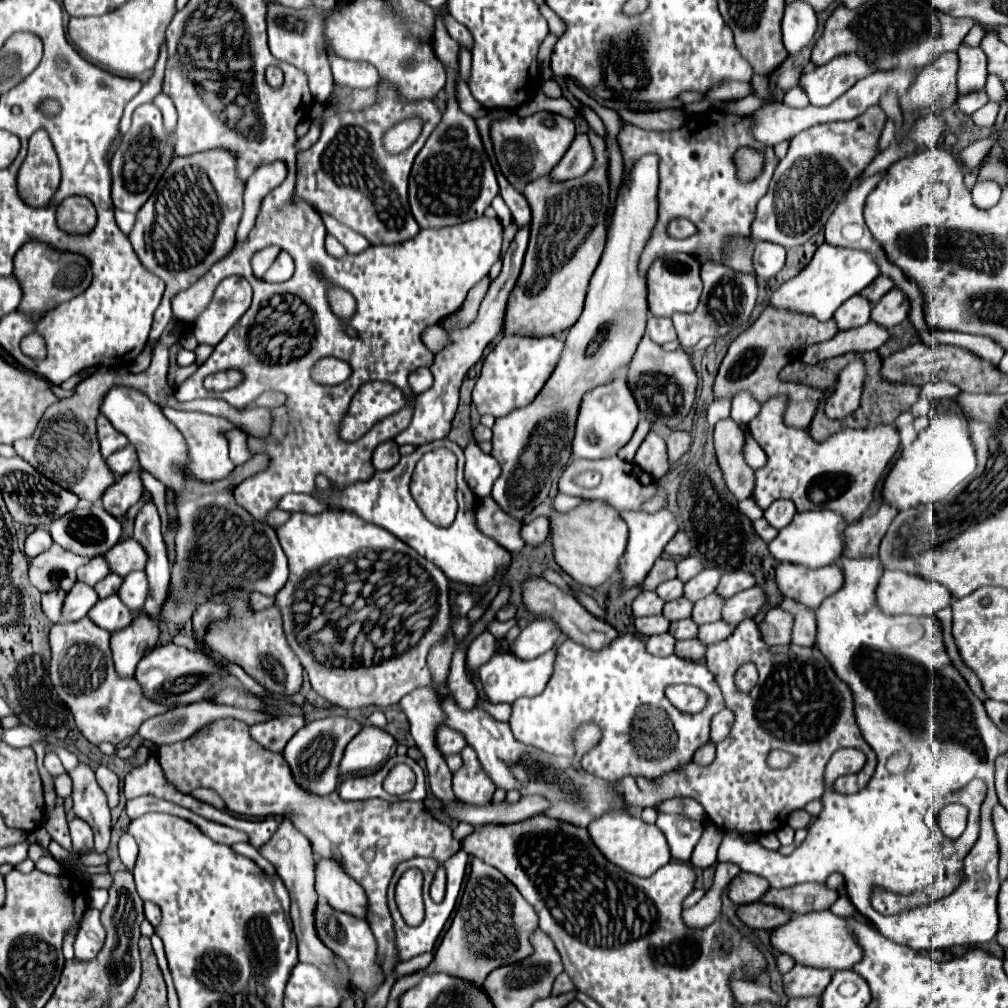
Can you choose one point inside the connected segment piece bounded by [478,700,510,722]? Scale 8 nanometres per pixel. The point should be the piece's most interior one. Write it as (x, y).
(501, 712)

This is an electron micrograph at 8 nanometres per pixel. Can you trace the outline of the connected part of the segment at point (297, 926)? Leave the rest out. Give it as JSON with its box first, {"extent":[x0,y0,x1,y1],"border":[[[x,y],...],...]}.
{"extent":[260,818,338,978],"border":[[[284,818],[280,822],[278,832],[272,836],[272,840],[268,844],[262,846],[260,854],[276,868],[278,876],[282,878],[284,886],[288,888],[290,894],[290,902],[292,902],[292,924],[294,924],[294,934],[298,938],[298,956],[302,962],[312,962],[316,964],[326,976],[330,978],[338,978],[338,974],[332,968],[332,952],[318,940],[316,932],[314,932],[314,906],[316,906],[316,892],[314,892],[314,866],[316,866],[316,858],[314,858],[314,850],[310,840],[306,840],[306,836],[302,836],[302,832],[298,832],[292,824],[290,818]]]}

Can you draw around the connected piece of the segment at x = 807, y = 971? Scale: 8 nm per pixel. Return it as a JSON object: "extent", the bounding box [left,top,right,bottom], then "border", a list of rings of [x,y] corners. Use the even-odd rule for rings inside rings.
{"extent":[784,964,832,998],"border":[[[796,964],[790,972],[784,974],[784,990],[788,998],[798,996],[820,996],[832,980],[832,970],[828,968],[814,968]]]}

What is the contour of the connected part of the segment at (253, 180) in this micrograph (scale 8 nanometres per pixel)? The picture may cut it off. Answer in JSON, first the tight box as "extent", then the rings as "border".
{"extent":[236,162,287,242],"border":[[[272,162],[272,164],[264,164],[260,166],[246,182],[246,192],[244,192],[244,216],[240,220],[238,232],[236,232],[236,240],[242,242],[248,238],[250,230],[254,228],[256,216],[258,216],[260,205],[264,196],[276,188],[284,176],[287,175],[287,168],[282,162]]]}

